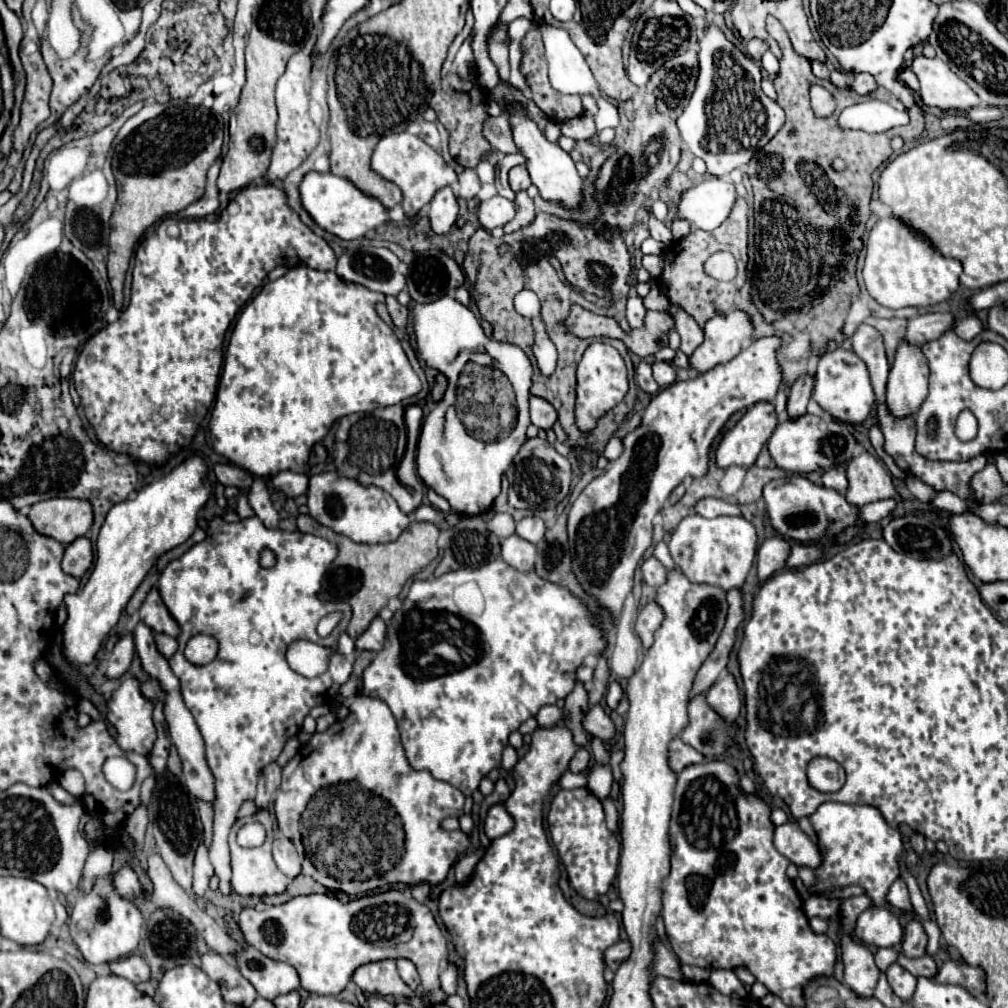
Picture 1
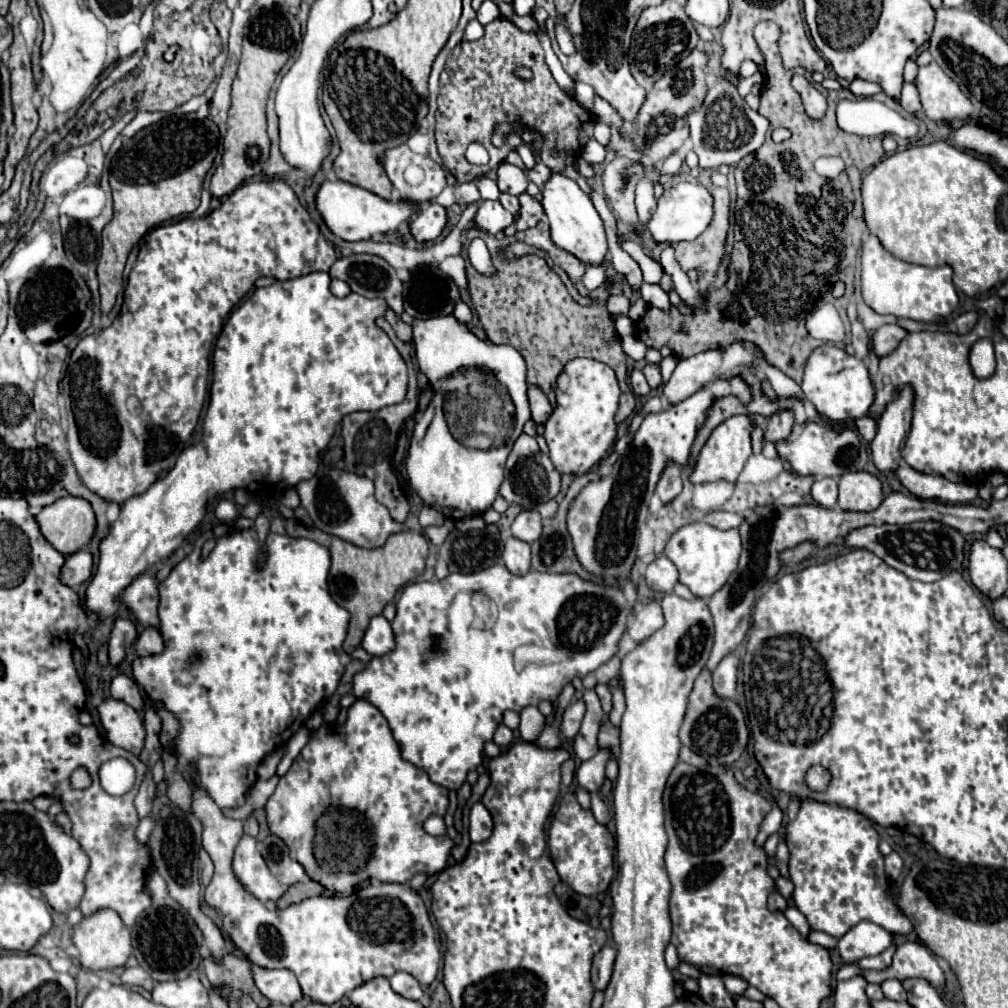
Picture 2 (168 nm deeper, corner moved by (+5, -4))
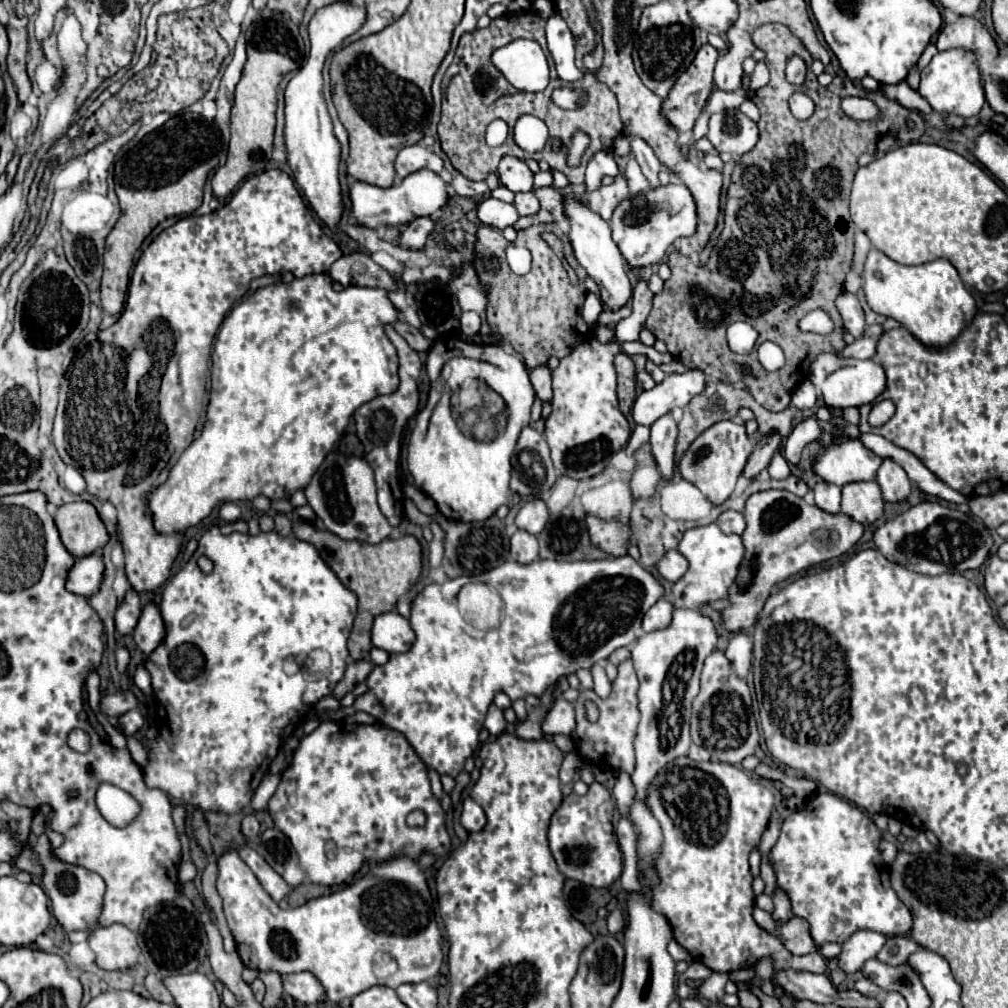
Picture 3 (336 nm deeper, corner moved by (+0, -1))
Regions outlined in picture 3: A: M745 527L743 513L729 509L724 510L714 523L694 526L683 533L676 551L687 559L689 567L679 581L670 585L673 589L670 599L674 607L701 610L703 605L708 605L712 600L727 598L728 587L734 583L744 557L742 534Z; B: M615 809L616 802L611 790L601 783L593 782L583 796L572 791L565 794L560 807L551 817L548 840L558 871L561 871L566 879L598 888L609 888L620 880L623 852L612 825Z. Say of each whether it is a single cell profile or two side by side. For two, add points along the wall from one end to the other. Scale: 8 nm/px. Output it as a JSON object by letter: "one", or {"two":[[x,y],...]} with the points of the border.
{"A":{"two":[[714,523],[724,532],[736,533],[741,536]]},"B":"one"}

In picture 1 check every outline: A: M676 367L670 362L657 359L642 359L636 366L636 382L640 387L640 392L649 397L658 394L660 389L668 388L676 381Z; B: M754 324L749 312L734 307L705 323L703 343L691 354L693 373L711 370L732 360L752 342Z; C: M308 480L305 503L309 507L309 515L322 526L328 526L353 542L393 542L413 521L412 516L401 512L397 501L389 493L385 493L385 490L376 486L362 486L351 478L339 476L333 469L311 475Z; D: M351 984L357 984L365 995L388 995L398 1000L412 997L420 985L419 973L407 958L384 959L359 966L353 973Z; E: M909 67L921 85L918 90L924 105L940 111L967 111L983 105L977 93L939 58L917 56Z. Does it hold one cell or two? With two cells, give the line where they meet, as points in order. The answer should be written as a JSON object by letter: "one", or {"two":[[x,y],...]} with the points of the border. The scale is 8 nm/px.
{"A":{"two":[[651,360],[652,377],[660,388]]},"B":"one","C":"one","D":{"two":[[396,959],[395,964],[398,975],[414,992]]},"E":"one"}

